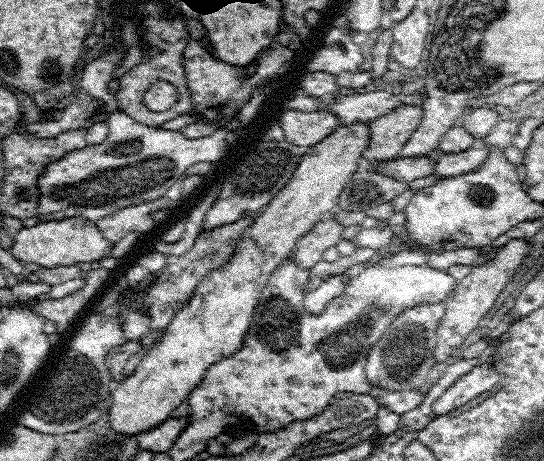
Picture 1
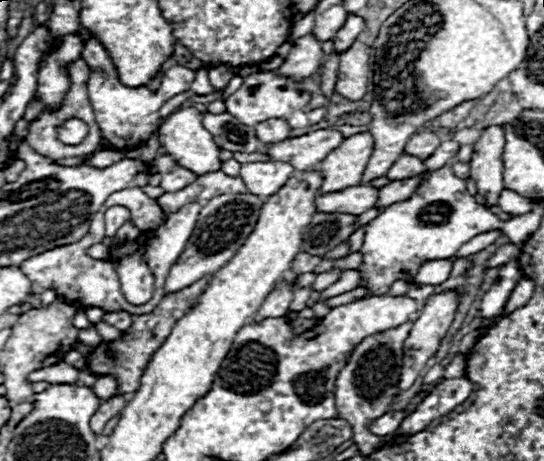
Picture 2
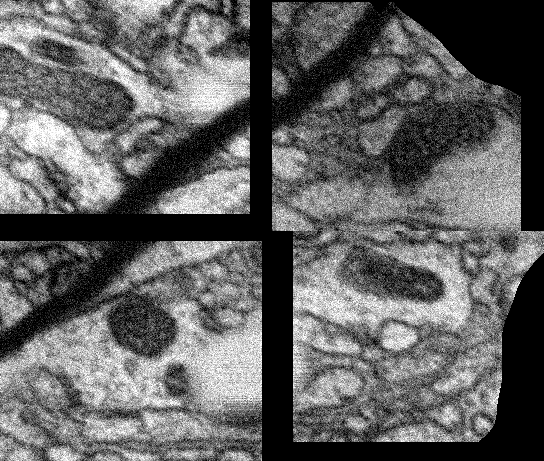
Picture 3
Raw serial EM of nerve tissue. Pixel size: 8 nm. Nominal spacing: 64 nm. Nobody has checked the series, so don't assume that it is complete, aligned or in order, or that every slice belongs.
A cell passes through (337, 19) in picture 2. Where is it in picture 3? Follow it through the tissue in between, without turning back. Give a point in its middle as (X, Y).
(372, 78)

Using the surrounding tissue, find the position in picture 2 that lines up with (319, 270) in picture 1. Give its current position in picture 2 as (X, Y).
(291, 312)

